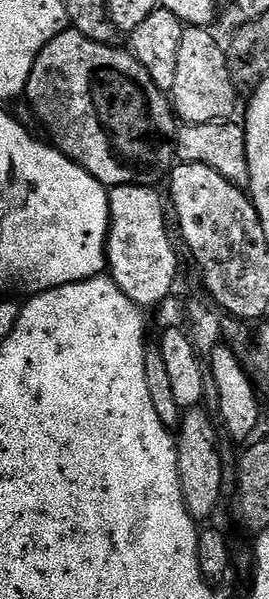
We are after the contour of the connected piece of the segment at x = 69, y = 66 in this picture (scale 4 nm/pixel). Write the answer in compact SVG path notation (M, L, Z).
M64 29L36 56L24 91L24 98L30 101L30 106L34 109L35 116L46 125L46 130L50 133L51 138L49 138L49 141L57 149L61 150L67 158L72 159L77 166L83 166L97 182L101 182L107 188L132 185L134 183L153 183L153 178L158 178L162 174L162 161L166 158L166 149L168 151L171 149L172 135L176 130L176 125L174 126L176 115L172 109L171 99L167 97L163 90L156 88L156 84L152 84L152 76L148 76L144 64L140 64L140 60L135 58L129 49L117 50L118 48L114 44L88 40L88 36L84 36L76 29Z

